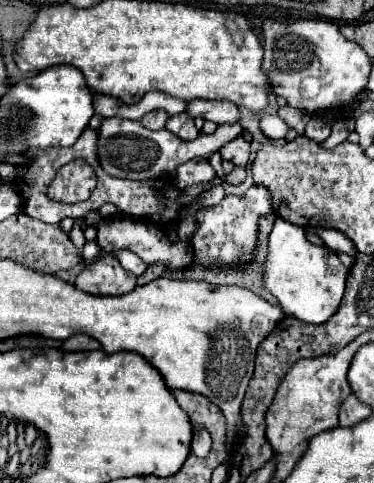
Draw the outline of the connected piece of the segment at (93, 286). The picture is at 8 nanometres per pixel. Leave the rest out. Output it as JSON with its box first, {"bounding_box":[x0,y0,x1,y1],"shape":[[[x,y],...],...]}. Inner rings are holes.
{"bounding_box":[76,256,136,296],"shape":[[[102,256],[78,274],[76,286],[94,296],[122,296],[134,290],[136,276],[126,272],[116,258]]]}

